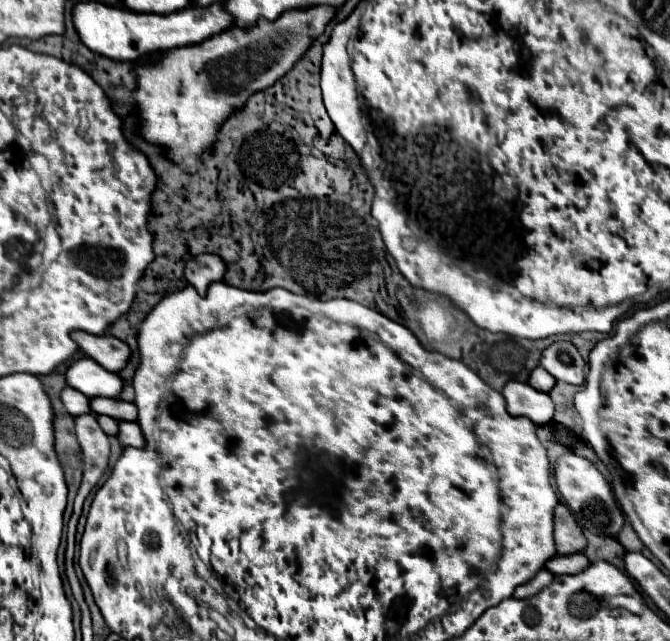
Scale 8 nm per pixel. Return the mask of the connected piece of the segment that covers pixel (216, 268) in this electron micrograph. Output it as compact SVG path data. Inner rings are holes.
M208 253L198 255L186 263L184 277L200 295L206 295L210 283L222 281L224 261L218 255L208 255Z

